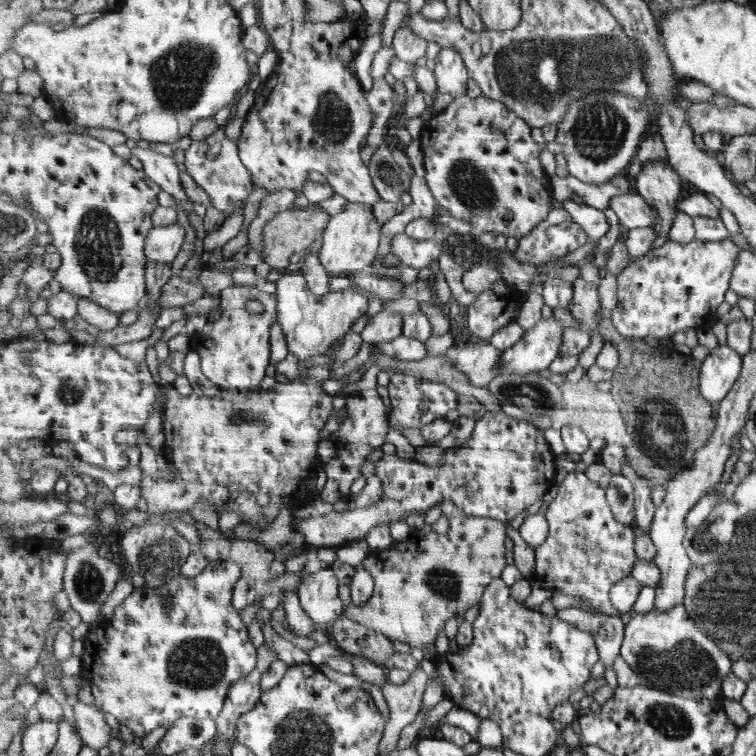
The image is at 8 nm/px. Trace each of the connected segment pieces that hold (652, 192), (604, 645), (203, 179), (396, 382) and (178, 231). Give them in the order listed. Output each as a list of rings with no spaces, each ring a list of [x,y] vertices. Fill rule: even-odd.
[[[661,159],[643,164],[637,174],[637,193],[659,213],[657,222],[651,226],[657,231],[657,236],[669,236],[678,215],[677,205],[681,200],[683,184],[673,165]]]
[[[567,607],[557,611],[561,619],[587,629],[595,635],[600,660],[604,664],[603,677],[608,686],[619,687],[618,676],[614,670],[614,660],[620,656],[624,642],[626,621],[619,615],[588,613],[580,608]]]
[[[220,127],[207,138],[192,141],[185,152],[185,166],[195,182],[209,194],[213,207],[221,211],[226,218],[233,214],[235,208],[244,208],[244,201],[251,196],[256,187],[253,184],[252,171],[240,159],[238,142],[233,142],[229,136],[225,136],[223,129]]]
[[[403,372],[391,374],[388,390],[391,401],[389,423],[394,429],[399,429],[399,426],[420,429],[435,420],[445,419],[451,410],[456,410],[459,406],[459,394],[447,384],[422,380]]]
[[[175,222],[169,226],[153,227],[148,236],[148,241],[145,244],[145,255],[147,258],[170,263],[177,258],[185,231],[182,226]]]

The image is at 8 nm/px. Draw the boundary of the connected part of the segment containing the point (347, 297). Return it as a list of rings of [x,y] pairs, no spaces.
[[[299,267],[295,272],[280,275],[276,281],[278,296],[278,321],[289,342],[289,350],[298,360],[309,360],[315,356],[329,354],[331,346],[337,346],[351,332],[353,324],[367,314],[369,297],[362,296],[353,290],[329,291],[324,296],[317,296],[308,287],[308,280]]]

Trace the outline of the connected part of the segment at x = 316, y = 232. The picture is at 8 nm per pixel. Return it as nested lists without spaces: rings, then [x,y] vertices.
[[[309,204],[305,210],[297,209],[292,212],[277,213],[275,218],[267,221],[263,231],[263,250],[264,258],[270,266],[281,274],[289,264],[289,258],[293,254],[302,254],[303,250],[307,250],[315,239],[323,236],[331,215],[322,212],[317,204]]]

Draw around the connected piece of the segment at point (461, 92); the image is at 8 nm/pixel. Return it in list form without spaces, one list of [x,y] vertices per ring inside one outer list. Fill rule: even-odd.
[[[441,48],[435,58],[434,71],[438,80],[438,94],[449,94],[454,99],[467,96],[470,74],[461,54],[453,48]]]

